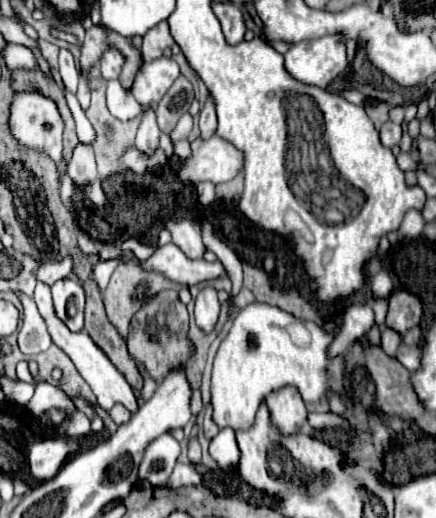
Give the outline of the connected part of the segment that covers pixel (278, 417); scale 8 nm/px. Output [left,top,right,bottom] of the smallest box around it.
[266,387,306,433]

